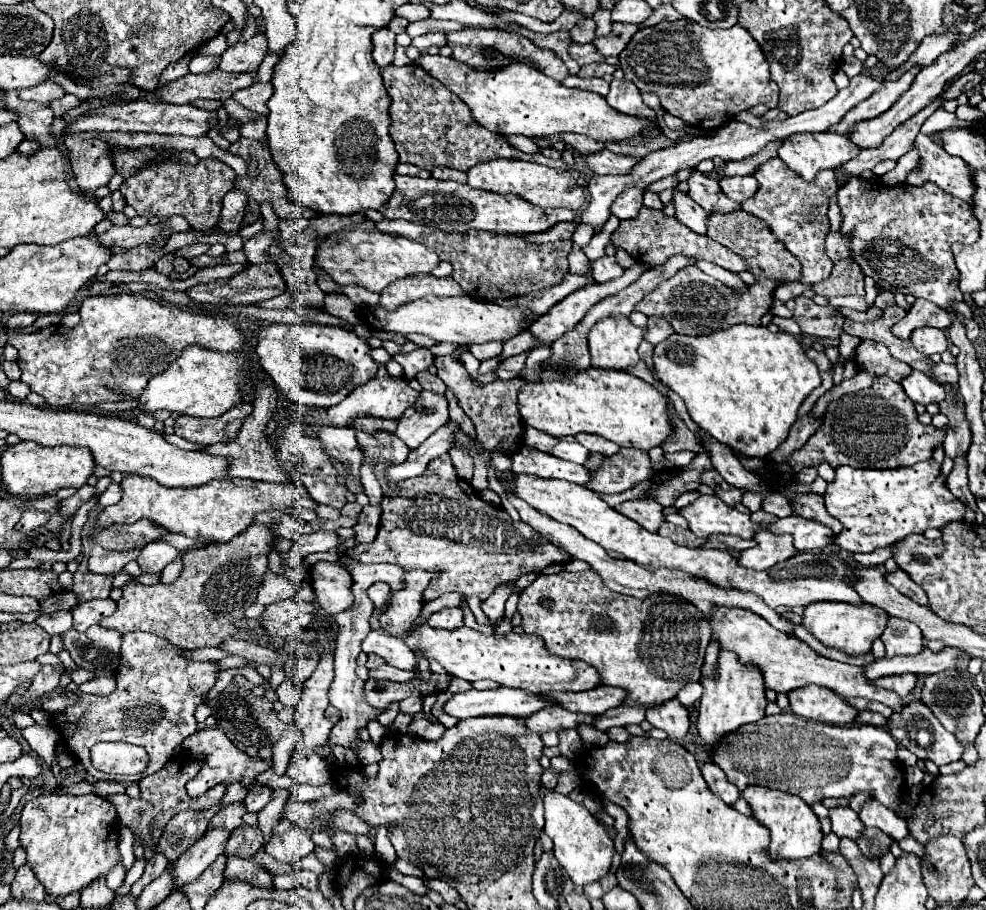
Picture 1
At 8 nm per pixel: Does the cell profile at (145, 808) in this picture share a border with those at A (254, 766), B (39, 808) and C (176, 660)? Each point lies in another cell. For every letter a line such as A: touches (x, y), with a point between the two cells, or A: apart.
A: touches (196, 774)
B: touches (115, 811)
C: touches (156, 771)

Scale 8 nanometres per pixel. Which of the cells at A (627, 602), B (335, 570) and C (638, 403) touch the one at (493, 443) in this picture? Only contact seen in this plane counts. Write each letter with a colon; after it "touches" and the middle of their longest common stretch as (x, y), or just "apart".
A: apart
B: apart
C: touches (517, 404)

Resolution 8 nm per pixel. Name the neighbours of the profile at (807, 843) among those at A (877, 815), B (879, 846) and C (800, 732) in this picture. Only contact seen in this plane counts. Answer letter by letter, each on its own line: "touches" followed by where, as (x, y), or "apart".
A: apart
B: apart
C: touches (780, 791)

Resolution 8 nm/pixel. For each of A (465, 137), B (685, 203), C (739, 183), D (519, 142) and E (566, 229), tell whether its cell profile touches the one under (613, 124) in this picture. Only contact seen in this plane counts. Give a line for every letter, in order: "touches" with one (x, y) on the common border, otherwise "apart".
A: touches (464, 103)
B: apart
C: apart
D: touches (522, 135)
E: apart

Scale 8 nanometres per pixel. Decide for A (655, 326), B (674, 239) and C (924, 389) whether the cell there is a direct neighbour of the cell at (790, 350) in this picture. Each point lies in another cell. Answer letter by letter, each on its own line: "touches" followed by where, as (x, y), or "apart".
A: touches (664, 339)
B: apart
C: apart

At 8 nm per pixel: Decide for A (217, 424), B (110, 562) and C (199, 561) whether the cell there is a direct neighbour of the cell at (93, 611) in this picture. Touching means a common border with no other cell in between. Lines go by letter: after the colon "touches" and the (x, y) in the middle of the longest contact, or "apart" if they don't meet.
A: apart
B: apart
C: touches (110, 614)

